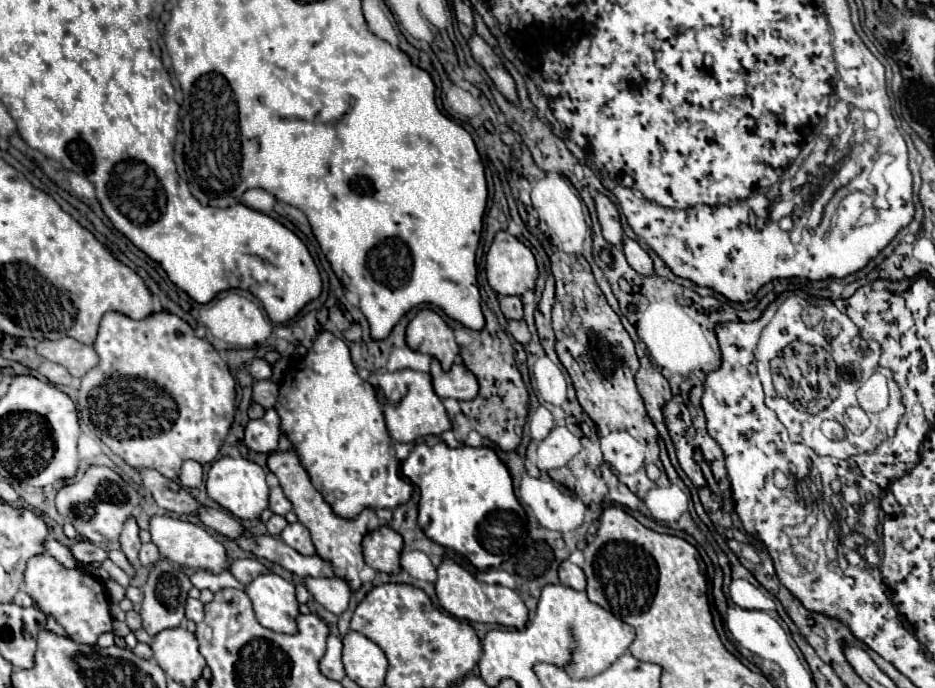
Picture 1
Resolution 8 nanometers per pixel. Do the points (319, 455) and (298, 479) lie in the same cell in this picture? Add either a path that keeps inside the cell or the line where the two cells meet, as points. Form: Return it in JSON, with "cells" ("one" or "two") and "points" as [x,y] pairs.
{"cells":"two","points":[[291,450],[300,458],[300,465],[304,466],[316,491],[330,505],[332,513],[335,513],[338,517]]}

